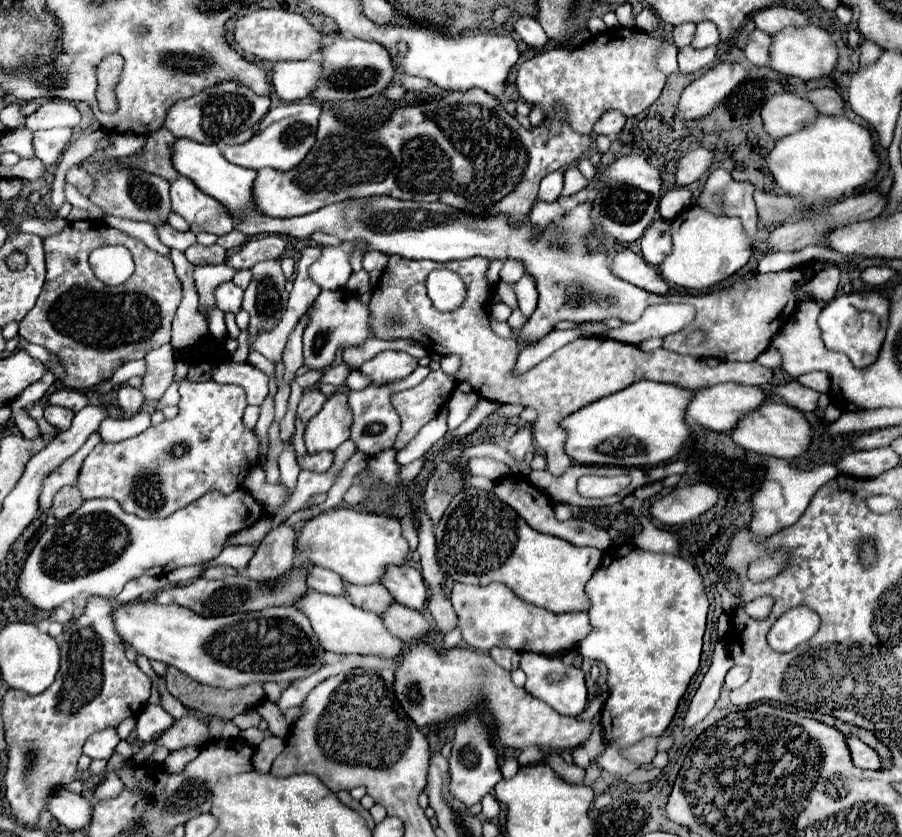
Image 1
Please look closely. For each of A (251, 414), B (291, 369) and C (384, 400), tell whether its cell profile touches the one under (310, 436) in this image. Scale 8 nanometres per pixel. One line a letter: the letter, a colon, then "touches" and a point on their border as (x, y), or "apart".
A: apart
B: apart
C: touches (351, 412)

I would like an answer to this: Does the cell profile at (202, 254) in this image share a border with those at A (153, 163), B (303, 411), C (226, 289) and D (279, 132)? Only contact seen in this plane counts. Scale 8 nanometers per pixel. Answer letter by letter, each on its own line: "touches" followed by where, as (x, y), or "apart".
A: apart
B: apart
C: apart
D: apart

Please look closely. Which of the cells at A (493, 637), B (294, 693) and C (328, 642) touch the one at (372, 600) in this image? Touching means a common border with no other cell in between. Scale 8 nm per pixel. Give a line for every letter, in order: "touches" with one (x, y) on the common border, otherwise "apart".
A: apart
B: apart
C: touches (361, 607)

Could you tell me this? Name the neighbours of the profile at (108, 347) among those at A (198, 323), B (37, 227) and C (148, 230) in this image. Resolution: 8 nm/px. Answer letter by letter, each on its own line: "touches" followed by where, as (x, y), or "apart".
A: touches (181, 297)
B: touches (56, 233)
C: touches (136, 239)

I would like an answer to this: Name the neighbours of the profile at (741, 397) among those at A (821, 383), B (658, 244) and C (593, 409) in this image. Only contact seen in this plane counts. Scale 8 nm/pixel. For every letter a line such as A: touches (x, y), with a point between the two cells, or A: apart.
A: apart
B: apart
C: touches (686, 408)

